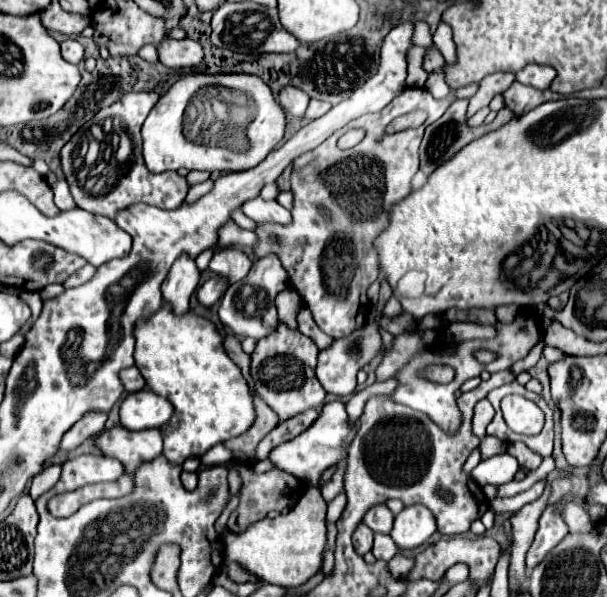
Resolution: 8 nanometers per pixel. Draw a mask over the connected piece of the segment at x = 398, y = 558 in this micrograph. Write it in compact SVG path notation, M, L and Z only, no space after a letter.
M399 551L399 553L387 563L387 567L389 567L389 573L391 573L393 577L407 577L407 575L409 575L409 569L413 569L413 563L415 563L413 557L403 555L403 553Z

